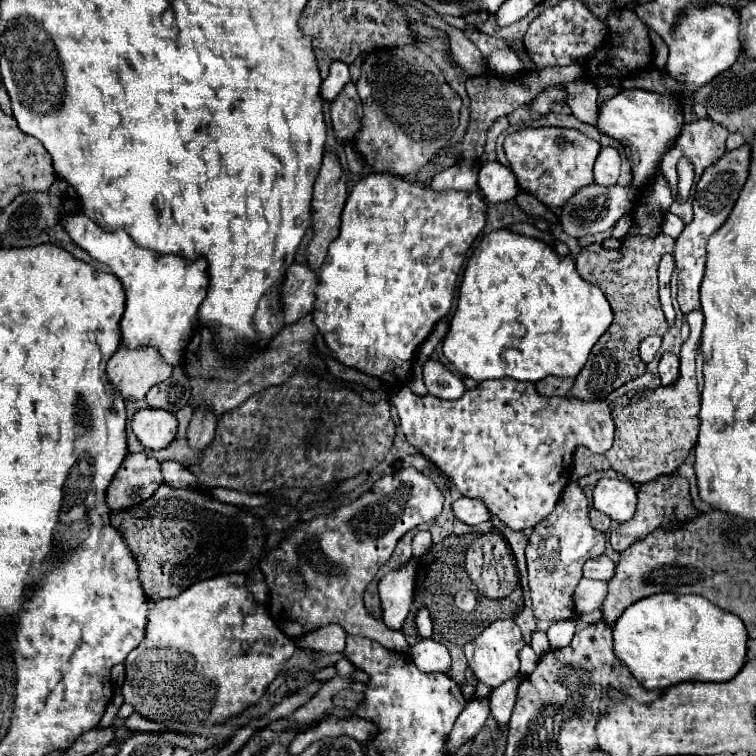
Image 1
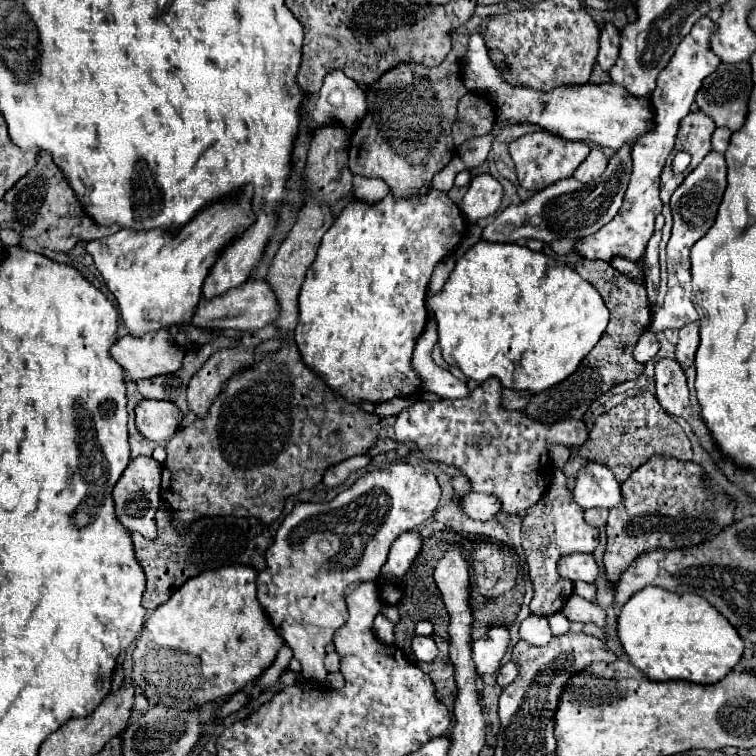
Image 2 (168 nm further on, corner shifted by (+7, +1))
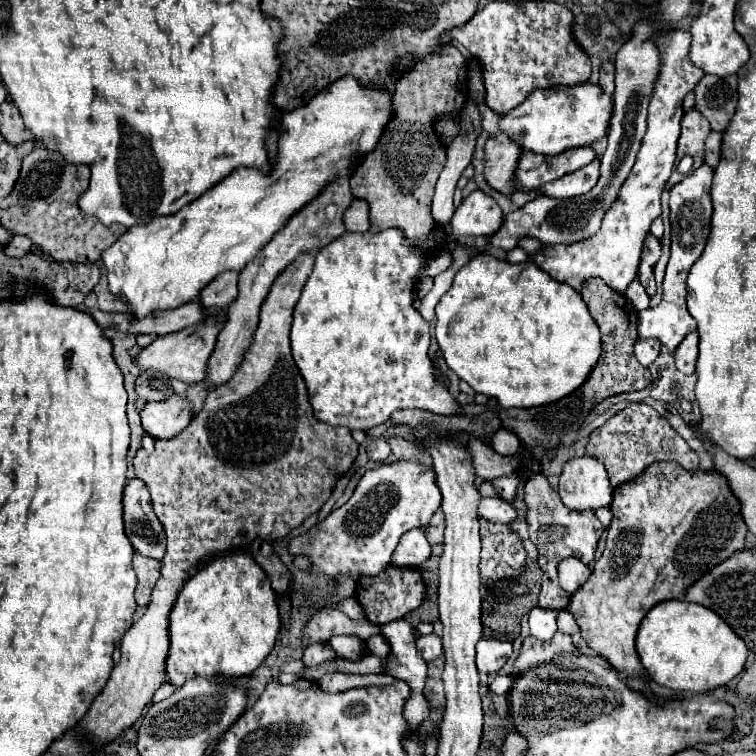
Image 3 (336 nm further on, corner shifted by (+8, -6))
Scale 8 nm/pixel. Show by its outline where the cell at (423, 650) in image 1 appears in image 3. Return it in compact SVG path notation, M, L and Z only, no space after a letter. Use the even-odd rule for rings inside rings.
M436 633L430 635L420 635L418 637L418 651L422 653L424 661L430 663L432 659L442 655L442 639Z

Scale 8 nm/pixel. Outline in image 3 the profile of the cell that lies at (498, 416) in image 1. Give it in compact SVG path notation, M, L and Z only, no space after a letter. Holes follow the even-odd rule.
M510 475L510 477L500 477L500 479L494 479L492 485L498 489L500 497L506 499L506 501L512 501L514 495L516 495L516 485L518 485L518 475Z

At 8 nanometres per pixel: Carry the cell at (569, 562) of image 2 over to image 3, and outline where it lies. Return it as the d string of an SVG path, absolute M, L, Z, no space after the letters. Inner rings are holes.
M564 559L558 567L558 575L560 575L560 585L566 593L576 593L590 577L590 569L578 561L578 559Z

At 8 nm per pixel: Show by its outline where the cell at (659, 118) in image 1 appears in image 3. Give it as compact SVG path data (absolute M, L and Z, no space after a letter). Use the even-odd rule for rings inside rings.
M476 59L470 61L470 79L468 79L468 95L480 101L482 111L482 125L484 131L506 131L522 149L530 149L542 155L558 155L572 147L592 145L594 141L602 139L608 131L608 121L612 115L612 99L602 93L600 85L594 83L580 83L580 85L560 85L550 89L536 89L532 91L522 105L512 109L504 117L496 117L492 109L484 103L484 87L482 87L482 73L476 65Z

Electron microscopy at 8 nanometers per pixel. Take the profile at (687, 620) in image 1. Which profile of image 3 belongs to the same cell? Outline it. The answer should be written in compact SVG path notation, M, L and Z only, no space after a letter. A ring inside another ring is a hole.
M670 599L654 605L636 633L636 651L650 679L674 691L708 693L744 671L748 647L732 629L702 605Z

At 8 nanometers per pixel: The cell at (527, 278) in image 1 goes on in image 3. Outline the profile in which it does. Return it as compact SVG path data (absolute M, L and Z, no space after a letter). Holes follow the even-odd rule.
M480 253L476 257L472 257L472 261L468 261L468 265L464 265L456 277L452 287L448 289L448 293L442 295L440 303L436 305L436 339L440 345L440 351L444 355L446 365L460 377L464 379L476 393L494 397L502 407L538 407L538 405L546 405L552 401L558 401L560 397L566 397L568 393L572 393L574 389L578 389L588 375L592 373L592 369L596 367L598 359L600 359L600 331L596 321L590 317L586 303L582 301L582 297L566 283L558 283L554 281L546 271L540 269L532 261L522 263L506 263L502 259L496 259L492 255Z

